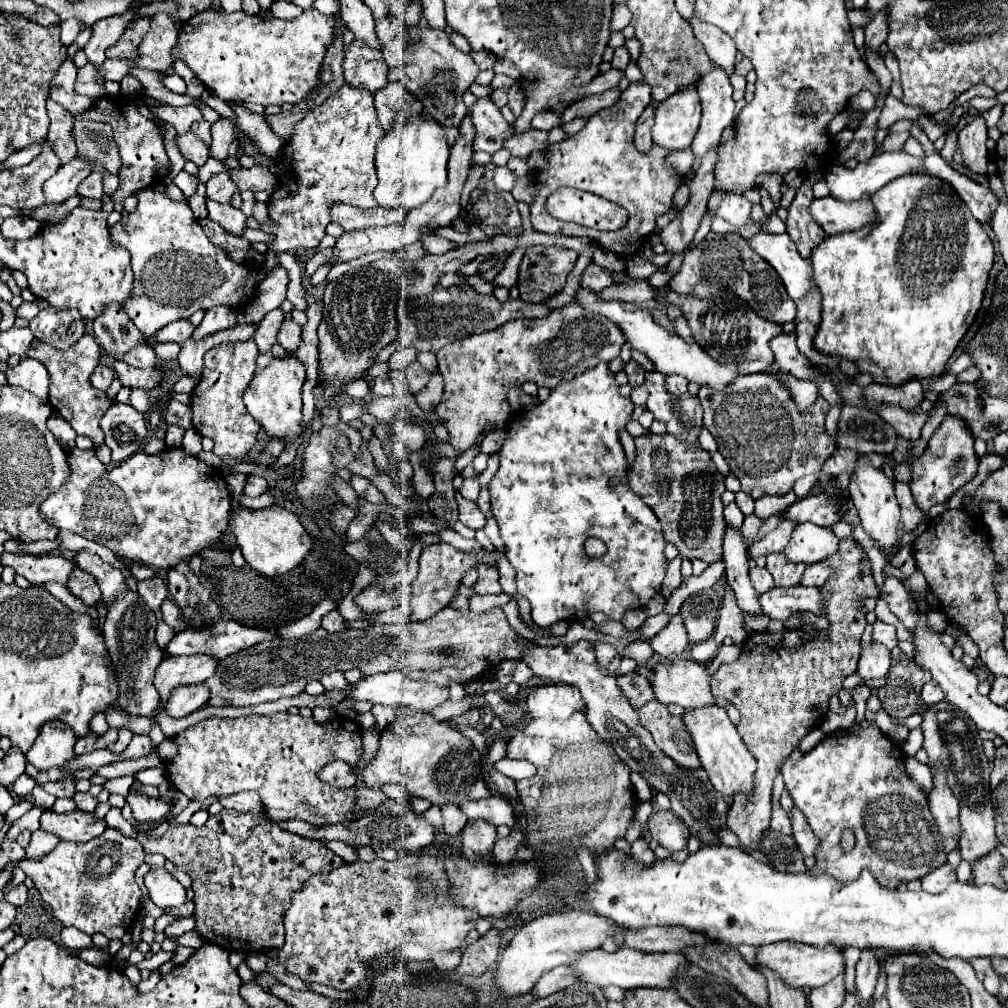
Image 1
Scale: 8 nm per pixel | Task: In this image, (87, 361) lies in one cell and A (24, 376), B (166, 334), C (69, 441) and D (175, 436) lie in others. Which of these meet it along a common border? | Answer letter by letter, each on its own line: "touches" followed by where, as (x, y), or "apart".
A: touches (47, 372)
B: apart
C: touches (66, 421)
D: apart

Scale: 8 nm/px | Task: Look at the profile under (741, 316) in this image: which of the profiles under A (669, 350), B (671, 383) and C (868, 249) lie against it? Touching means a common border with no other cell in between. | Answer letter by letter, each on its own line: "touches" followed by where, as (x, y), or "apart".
A: touches (715, 358)
B: apart
C: apart

